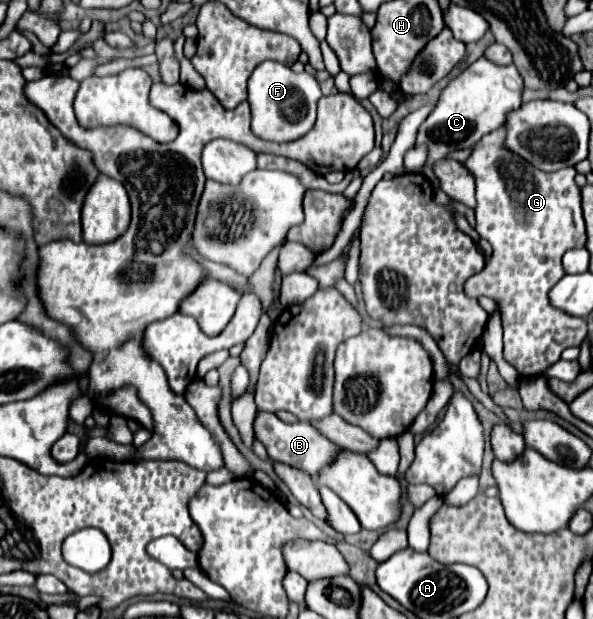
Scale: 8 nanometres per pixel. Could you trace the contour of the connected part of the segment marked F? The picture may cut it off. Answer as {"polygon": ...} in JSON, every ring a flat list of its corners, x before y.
{"polygon":[[264,60,248,80,248,104,252,108,252,130,272,142,288,142,304,136,316,122,316,104,322,96,318,80,310,72,294,72,288,64]]}

